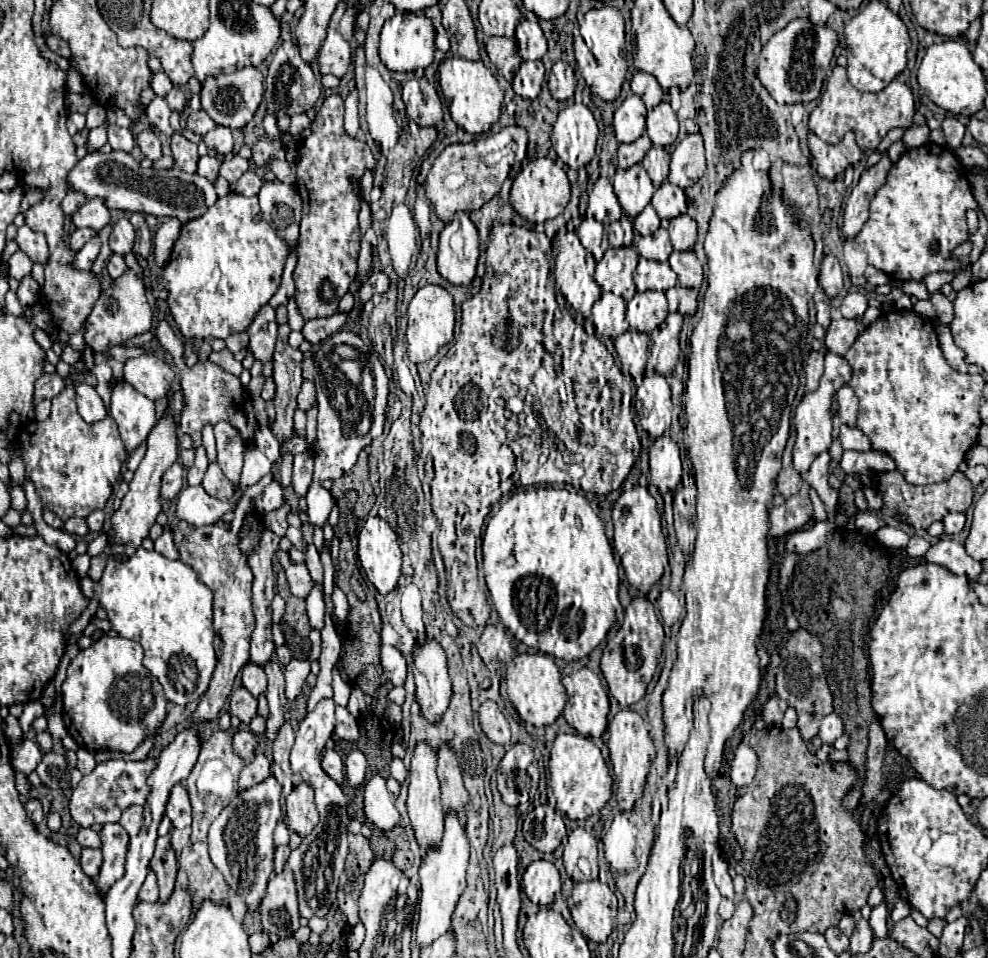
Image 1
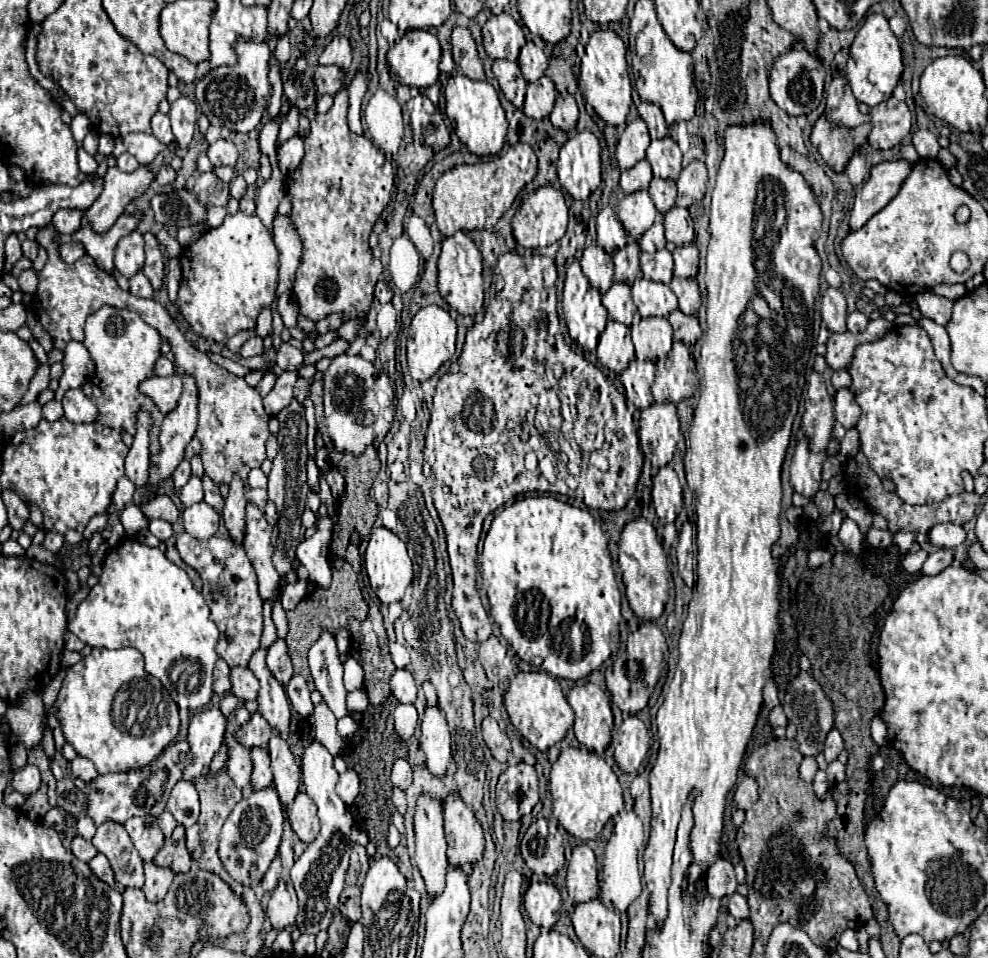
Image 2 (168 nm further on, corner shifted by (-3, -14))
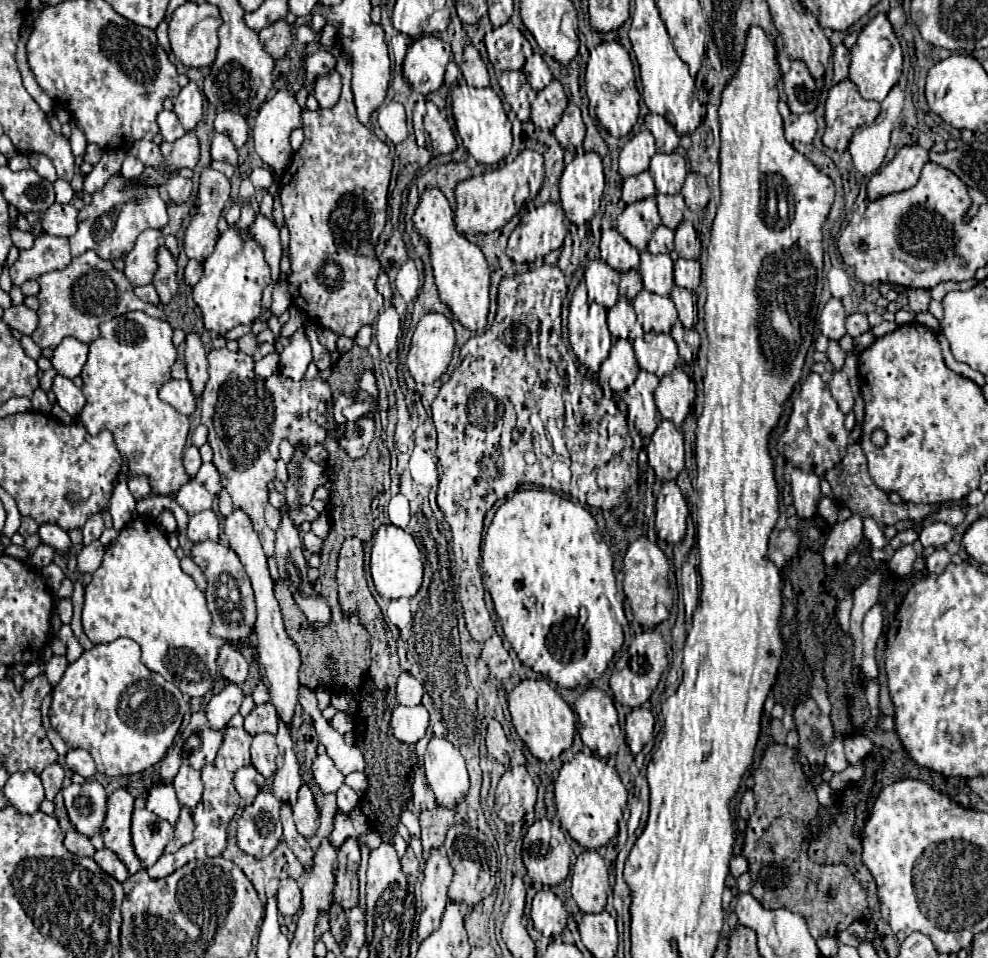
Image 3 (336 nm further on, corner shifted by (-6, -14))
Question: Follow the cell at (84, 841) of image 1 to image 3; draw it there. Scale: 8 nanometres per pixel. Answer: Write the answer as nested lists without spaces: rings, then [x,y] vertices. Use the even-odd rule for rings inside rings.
[[[72,830],[72,832],[68,832],[66,834],[66,838],[64,838],[64,846],[72,852],[72,854],[76,854],[76,856],[94,856],[94,846],[92,846],[92,842],[90,842],[90,838],[88,836],[84,836],[84,834],[80,834],[80,832],[76,832],[76,830]]]

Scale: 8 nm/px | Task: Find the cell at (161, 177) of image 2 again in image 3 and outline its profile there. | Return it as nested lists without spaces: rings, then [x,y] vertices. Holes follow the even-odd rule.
[[[172,176],[166,182],[166,190],[168,190],[170,200],[186,202],[190,198],[190,192],[192,192],[192,180],[188,180],[184,176]]]

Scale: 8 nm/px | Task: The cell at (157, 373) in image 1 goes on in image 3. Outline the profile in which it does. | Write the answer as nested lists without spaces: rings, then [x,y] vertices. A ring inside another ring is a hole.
[[[170,380],[170,382],[162,384],[158,396],[160,396],[160,400],[168,402],[180,414],[186,414],[186,416],[192,414],[194,408],[196,408],[196,398],[190,392],[190,382],[188,380]]]

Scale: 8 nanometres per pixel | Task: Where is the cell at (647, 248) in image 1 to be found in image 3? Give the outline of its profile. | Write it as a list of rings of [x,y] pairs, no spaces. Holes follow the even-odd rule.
[[[644,250],[640,254],[640,274],[644,288],[656,294],[670,294],[674,288],[674,262],[668,254],[650,254]]]

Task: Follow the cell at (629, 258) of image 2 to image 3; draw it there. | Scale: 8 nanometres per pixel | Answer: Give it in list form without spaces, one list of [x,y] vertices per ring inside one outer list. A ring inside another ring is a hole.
[[[628,270],[620,276],[620,296],[626,300],[634,300],[636,294],[642,290],[642,276],[638,270]]]

